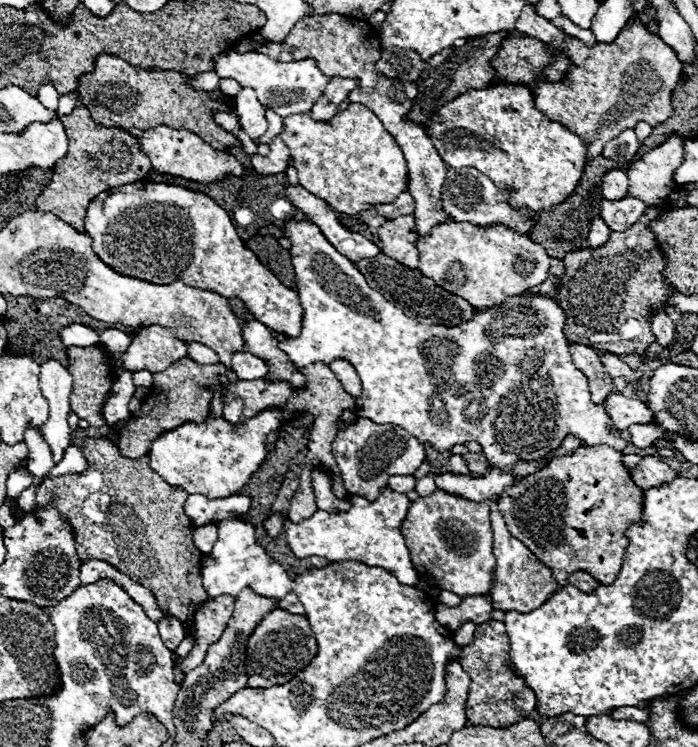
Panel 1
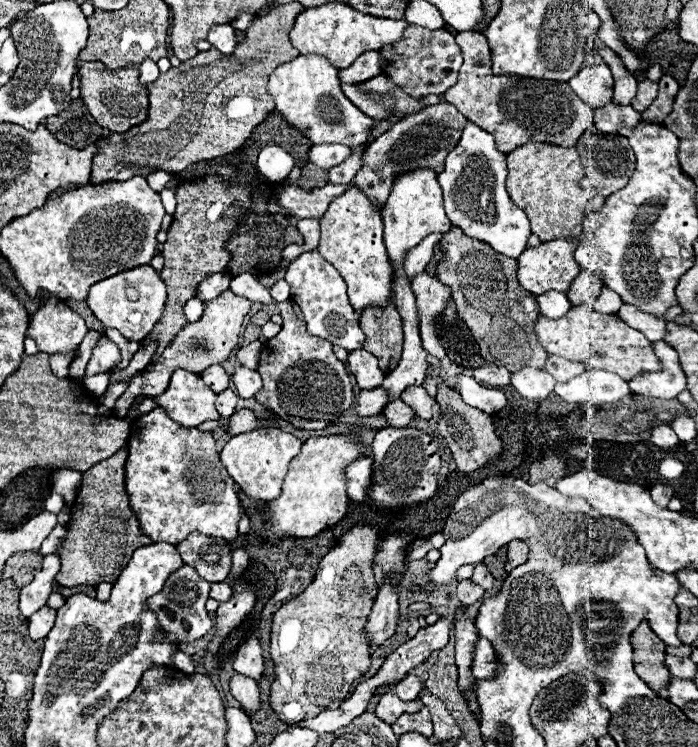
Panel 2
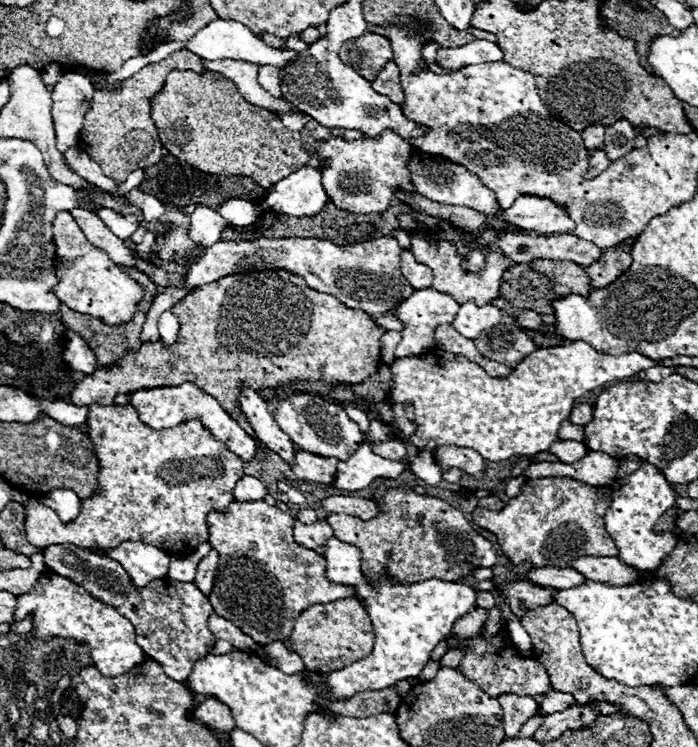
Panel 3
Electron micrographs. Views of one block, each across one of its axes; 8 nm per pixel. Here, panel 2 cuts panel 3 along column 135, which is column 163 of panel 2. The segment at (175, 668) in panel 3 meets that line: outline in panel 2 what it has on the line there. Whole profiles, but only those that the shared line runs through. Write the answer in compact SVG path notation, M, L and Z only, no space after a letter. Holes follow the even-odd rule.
M182 566L176 572L170 574L166 580L162 592L158 592L154 598L148 600L148 606L158 614L160 626L166 630L170 640L174 642L188 642L188 640L198 640L202 638L210 628L212 628L212 618L206 612L206 600L210 594L210 582L202 580L194 568Z

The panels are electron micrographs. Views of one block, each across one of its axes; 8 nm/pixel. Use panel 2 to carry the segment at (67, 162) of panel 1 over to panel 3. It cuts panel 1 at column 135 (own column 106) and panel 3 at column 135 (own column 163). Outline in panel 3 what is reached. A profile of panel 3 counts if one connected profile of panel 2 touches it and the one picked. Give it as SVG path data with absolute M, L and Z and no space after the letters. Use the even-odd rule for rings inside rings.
M178 50L160 62L144 66L140 72L136 72L132 78L124 82L122 90L96 92L90 110L86 112L84 118L78 148L82 148L94 162L98 162L98 166L106 176L118 182L126 180L126 176L138 168L148 168L150 164L158 164L158 160L162 160L164 156L164 148L158 140L158 130L150 118L150 96L162 90L166 74L174 68L204 72L198 60L200 56L188 50Z

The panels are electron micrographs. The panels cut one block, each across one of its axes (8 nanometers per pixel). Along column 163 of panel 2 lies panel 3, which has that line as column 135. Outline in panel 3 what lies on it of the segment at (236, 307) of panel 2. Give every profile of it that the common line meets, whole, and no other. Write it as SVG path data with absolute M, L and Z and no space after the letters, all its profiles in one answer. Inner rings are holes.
M254 272L254 274L234 274L224 276L214 284L204 284L196 294L186 296L186 300L174 306L174 314L180 318L180 334L176 344L170 350L162 350L162 342L142 344L138 352L128 354L122 360L120 368L102 368L94 374L86 376L72 392L70 400L74 406L92 406L102 404L110 406L116 394L138 392L142 388L160 388L160 386L180 386L184 382L196 384L202 392L214 396L218 404L222 404L224 412L234 418L240 428L244 428L258 448L268 450L256 438L250 422L246 420L238 396L242 386L254 388L260 394L264 388L272 388L276 392L286 392L288 386L296 380L316 382L316 380L340 380L348 384L358 384L372 374L376 374L380 366L380 336L386 332L374 324L374 320L358 310L346 308L334 296L316 292L306 286L304 278L294 276L290 272Z

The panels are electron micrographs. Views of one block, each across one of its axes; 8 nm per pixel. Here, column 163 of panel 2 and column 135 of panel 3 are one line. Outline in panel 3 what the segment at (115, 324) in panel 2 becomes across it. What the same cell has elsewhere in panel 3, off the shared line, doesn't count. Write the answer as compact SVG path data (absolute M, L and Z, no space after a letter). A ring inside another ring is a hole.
M58 212L54 218L54 244L56 244L56 276L58 284L52 288L54 296L74 312L82 312L102 320L108 326L122 326L132 320L140 300L144 298L144 288L120 270L116 262L110 260L106 252L92 246L82 234L70 212Z

